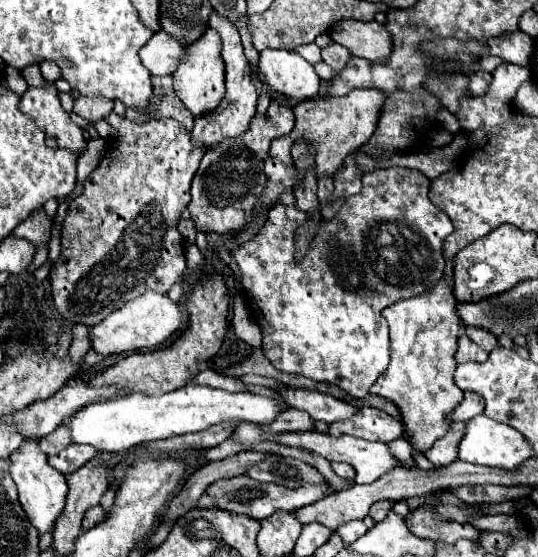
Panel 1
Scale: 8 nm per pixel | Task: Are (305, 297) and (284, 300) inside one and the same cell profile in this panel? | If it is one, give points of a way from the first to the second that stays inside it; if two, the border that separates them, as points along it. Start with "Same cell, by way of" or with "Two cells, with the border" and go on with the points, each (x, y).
Same cell, by way of (295, 297)

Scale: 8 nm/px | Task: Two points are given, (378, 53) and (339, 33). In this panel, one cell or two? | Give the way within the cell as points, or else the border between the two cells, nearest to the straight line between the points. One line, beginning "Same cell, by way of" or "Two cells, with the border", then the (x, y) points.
Same cell, by way of (360, 43)

